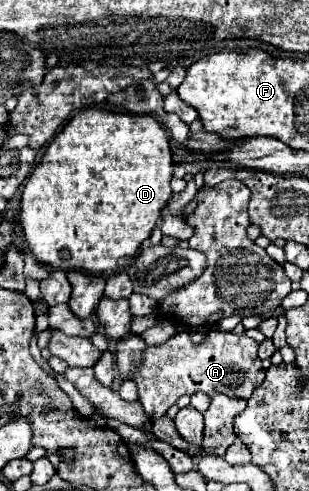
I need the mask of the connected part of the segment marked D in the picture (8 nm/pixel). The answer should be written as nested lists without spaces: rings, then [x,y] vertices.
[[[95,107],[81,109],[63,129],[61,133],[53,139],[53,143],[47,147],[41,163],[33,169],[29,181],[23,187],[23,197],[21,197],[21,225],[25,227],[25,237],[29,243],[31,253],[51,269],[63,269],[63,271],[87,271],[87,273],[117,273],[123,265],[125,259],[133,257],[135,251],[141,247],[145,239],[151,237],[157,219],[161,217],[163,207],[169,203],[173,189],[171,189],[171,179],[173,179],[173,161],[171,161],[171,147],[169,147],[169,135],[163,129],[163,125],[153,119],[151,115],[129,115],[129,113],[113,113],[113,111],[101,111]]]

